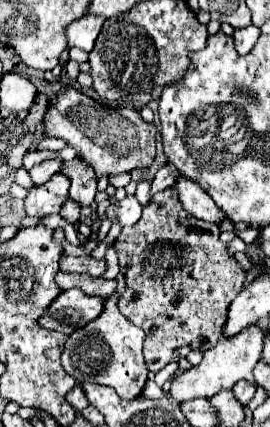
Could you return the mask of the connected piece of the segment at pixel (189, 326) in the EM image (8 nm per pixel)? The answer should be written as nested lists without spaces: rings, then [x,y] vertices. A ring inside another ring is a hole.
[[[173,186],[157,192],[151,198],[151,204],[143,208],[141,220],[131,228],[123,228],[121,236],[113,244],[121,268],[117,276],[117,292],[121,294],[119,310],[129,322],[145,330],[147,338],[143,346],[143,358],[151,372],[159,372],[171,360],[185,358],[195,348],[213,348],[217,344],[217,338],[223,336],[227,306],[235,300],[239,290],[243,290],[247,272],[227,252],[227,246],[219,240],[219,232],[221,230],[215,224],[203,222],[187,212],[183,214],[183,206]]]

